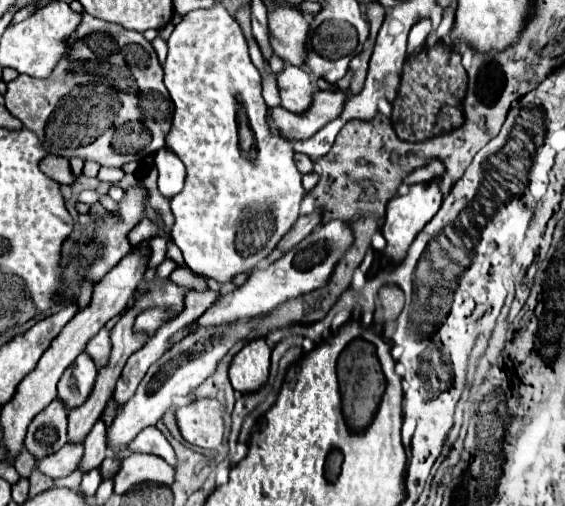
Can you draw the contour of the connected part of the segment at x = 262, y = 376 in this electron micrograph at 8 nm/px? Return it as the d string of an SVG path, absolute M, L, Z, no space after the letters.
M256 338L244 344L244 348L234 356L230 364L230 382L238 392L254 392L258 390L266 378L270 368L270 346L266 338Z

